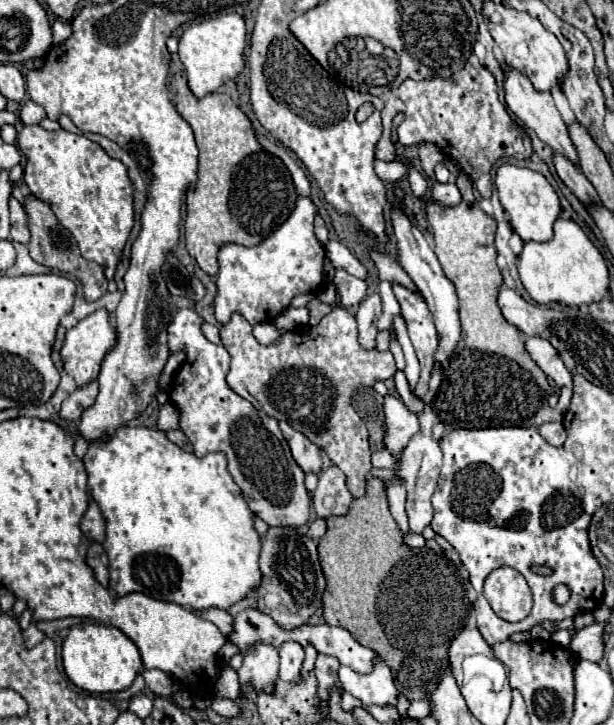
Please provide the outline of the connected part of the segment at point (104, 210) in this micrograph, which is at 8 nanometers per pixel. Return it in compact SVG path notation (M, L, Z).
M38 124L24 126L16 144L26 156L24 182L30 192L52 206L60 224L76 236L82 256L104 266L106 278L112 280L128 234L134 226L134 188L128 180L126 166L120 160L110 158L98 142L62 128L48 132Z

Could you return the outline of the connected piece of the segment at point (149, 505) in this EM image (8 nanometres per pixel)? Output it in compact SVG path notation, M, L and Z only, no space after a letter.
M120 426L112 440L96 440L88 446L84 468L88 474L88 494L100 506L106 520L106 540L102 546L110 558L110 590L118 596L142 592L192 610L228 610L260 586L260 536L254 530L254 514L226 468L224 452L206 454L200 460L170 442L162 430Z

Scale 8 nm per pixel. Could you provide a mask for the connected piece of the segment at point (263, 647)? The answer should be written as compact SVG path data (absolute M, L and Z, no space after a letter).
M256 642L244 656L244 664L238 670L242 692L248 694L254 690L274 690L274 682L278 680L278 648L272 644Z

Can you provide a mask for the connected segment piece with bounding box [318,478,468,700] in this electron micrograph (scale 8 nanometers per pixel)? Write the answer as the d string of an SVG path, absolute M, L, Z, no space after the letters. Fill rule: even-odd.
M368 478L366 496L352 502L348 514L326 518L328 530L318 542L320 566L326 576L326 592L322 596L324 602L324 620L332 626L342 626L356 636L360 644L378 652L378 656L390 666L394 680L400 674L402 662L402 694L408 700L424 700L428 698L442 674L448 670L448 648L452 640L466 626L466 588L460 584L460 574L454 564L442 552L410 548L406 546L398 524L394 522L388 500L386 500L386 482L378 478Z

